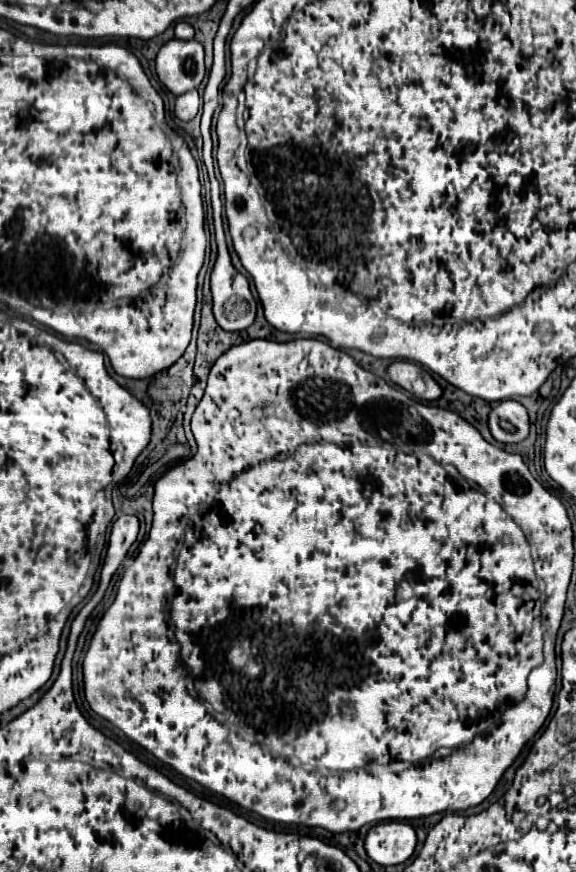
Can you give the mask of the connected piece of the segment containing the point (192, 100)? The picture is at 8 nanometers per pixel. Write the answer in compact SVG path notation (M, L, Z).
M197 89L183 93L175 101L175 117L181 119L181 121L191 121L199 111L199 103L201 103L201 99L197 95Z

